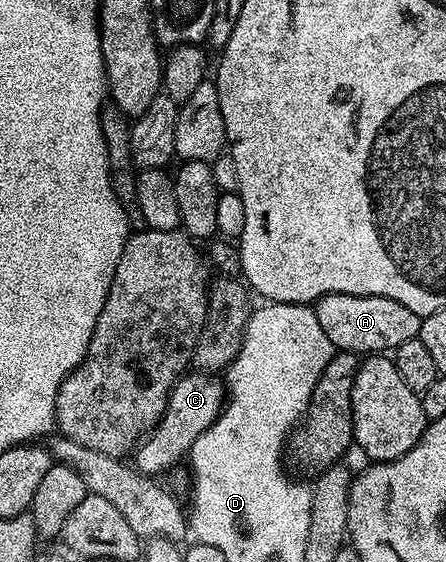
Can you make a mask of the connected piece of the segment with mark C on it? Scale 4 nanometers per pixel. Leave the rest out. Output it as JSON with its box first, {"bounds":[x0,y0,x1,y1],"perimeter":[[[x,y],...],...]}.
{"bounds":[133,369,225,476],"perimeter":[[[191,369],[180,375],[167,394],[163,415],[133,452],[135,470],[142,475],[162,476],[162,471],[169,470],[182,455],[184,458],[190,452],[193,441],[197,441],[197,437],[201,437],[201,433],[205,433],[205,429],[209,429],[209,425],[217,421],[217,417],[223,412],[224,402],[225,383],[218,374]]]}

